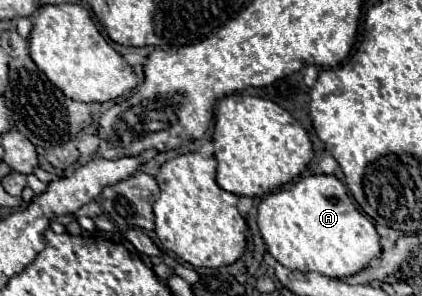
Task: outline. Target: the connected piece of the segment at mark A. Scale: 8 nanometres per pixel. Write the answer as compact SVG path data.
M309 175L285 189L269 193L259 203L257 223L267 251L289 269L345 279L381 255L373 221L355 207L345 185L335 175Z

